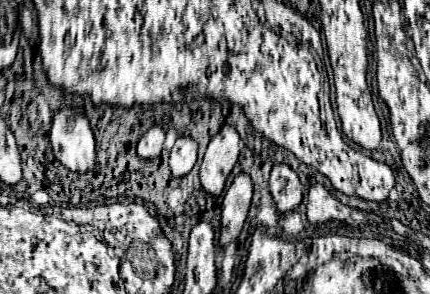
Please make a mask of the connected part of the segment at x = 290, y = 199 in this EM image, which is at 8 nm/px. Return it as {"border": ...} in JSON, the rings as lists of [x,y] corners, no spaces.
{"border":[[[273,165],[269,191],[281,213],[297,209],[303,199],[303,187],[297,173],[289,165]]]}

